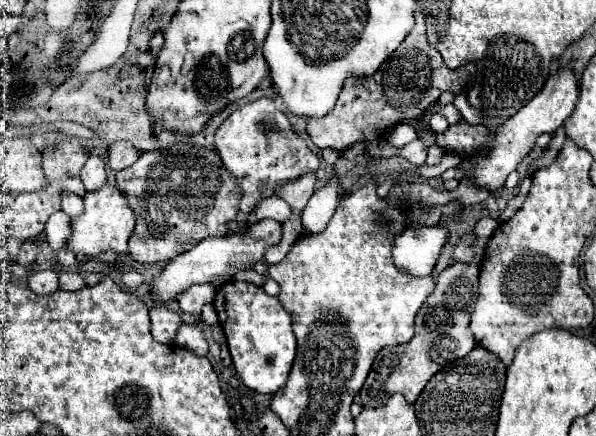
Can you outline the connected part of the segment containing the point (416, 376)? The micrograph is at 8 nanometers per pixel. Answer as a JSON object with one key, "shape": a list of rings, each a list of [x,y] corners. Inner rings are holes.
{"shape":[[[492,217],[480,219],[474,231],[476,231],[474,263],[470,265],[456,263],[438,275],[436,289],[430,293],[430,297],[424,301],[424,305],[416,315],[416,333],[412,341],[398,347],[386,347],[378,353],[370,369],[370,375],[366,377],[366,383],[360,389],[362,405],[366,407],[380,405],[394,393],[402,393],[408,403],[414,403],[420,391],[430,381],[430,377],[434,377],[440,369],[444,369],[444,365],[450,365],[452,361],[464,357],[468,351],[476,347],[476,339],[472,337],[468,321],[474,303],[478,299],[478,257],[484,253],[488,239],[496,231],[496,219]]]}

